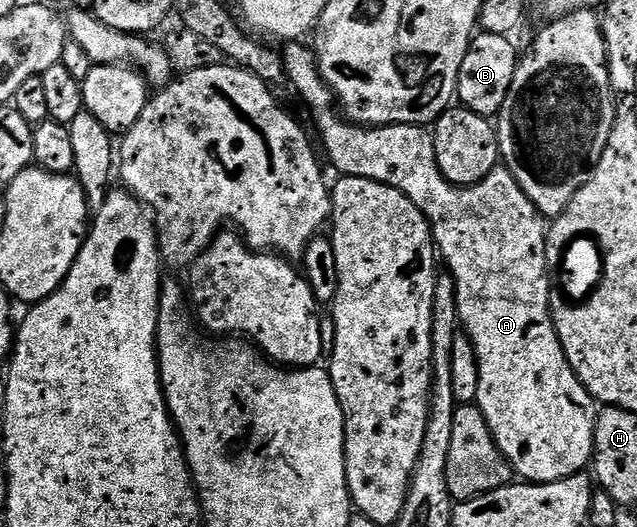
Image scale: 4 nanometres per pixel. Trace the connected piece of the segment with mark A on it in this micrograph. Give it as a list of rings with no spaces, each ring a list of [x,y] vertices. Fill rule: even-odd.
[[[301,42],[286,43],[281,53],[288,83],[297,90],[302,100],[311,108],[313,120],[320,134],[323,135],[323,148],[331,158],[331,164],[336,168],[336,173],[345,176],[369,178],[370,180],[393,186],[405,193],[430,220],[438,255],[442,259],[443,256],[447,259],[446,271],[455,279],[456,294],[458,296],[458,323],[461,325],[463,332],[467,331],[467,336],[471,339],[472,346],[475,347],[475,364],[479,367],[479,381],[475,384],[475,398],[473,400],[483,411],[485,422],[488,423],[488,430],[494,436],[501,454],[514,469],[514,475],[533,484],[548,484],[554,480],[564,480],[567,476],[582,473],[586,469],[583,467],[586,464],[588,467],[595,455],[595,432],[599,406],[592,392],[580,382],[578,374],[571,369],[563,344],[559,341],[559,329],[555,327],[555,316],[553,311],[551,312],[551,276],[547,258],[549,228],[546,219],[533,206],[532,200],[528,198],[525,190],[519,185],[516,173],[513,170],[511,172],[509,169],[504,168],[504,166],[498,166],[478,184],[469,184],[466,187],[452,184],[446,179],[442,170],[438,168],[438,162],[435,160],[434,135],[426,127],[417,124],[384,124],[382,126],[363,127],[354,122],[348,122],[343,118],[337,120],[338,111],[334,108],[334,93],[323,81],[319,72],[316,53],[312,49],[310,51]]]

